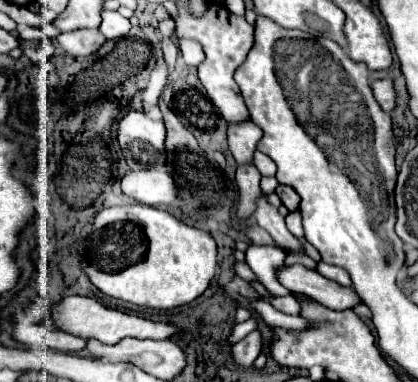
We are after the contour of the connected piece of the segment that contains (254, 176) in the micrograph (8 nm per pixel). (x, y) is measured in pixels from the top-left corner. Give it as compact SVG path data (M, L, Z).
M252 162L238 166L238 170L236 170L236 184L238 184L238 192L240 192L240 202L236 206L238 218L248 218L250 214L254 214L256 198L262 194L260 178L262 176Z

